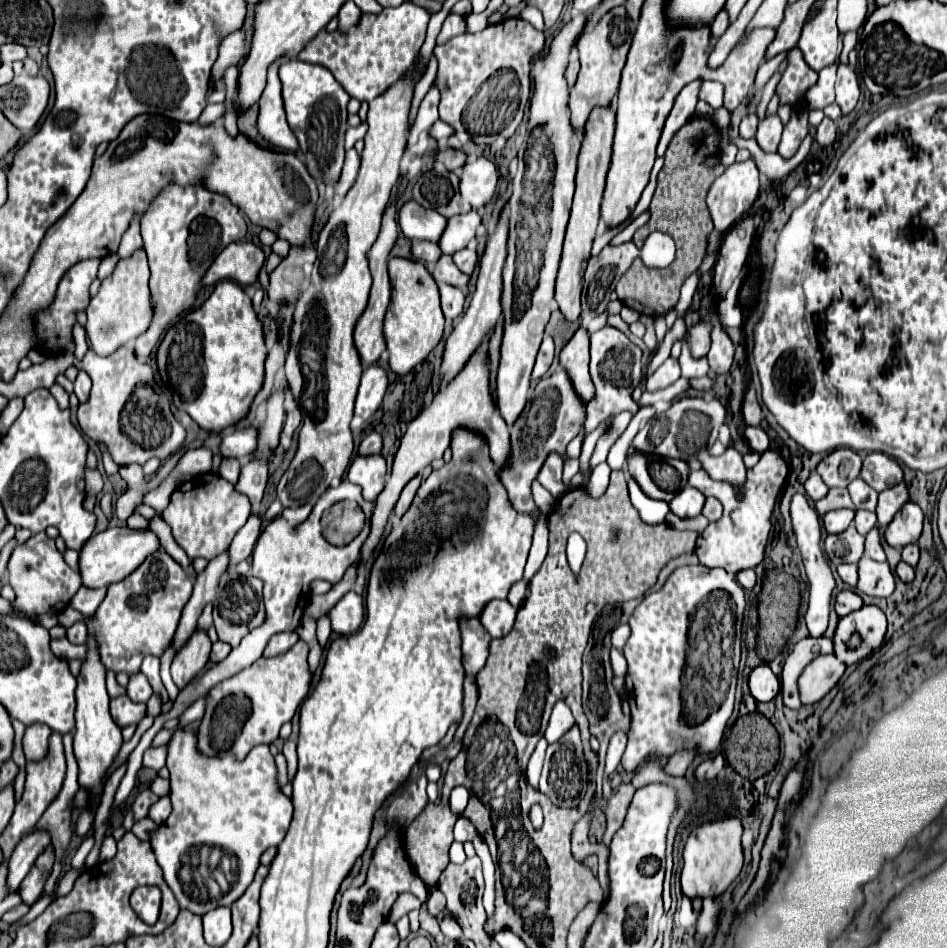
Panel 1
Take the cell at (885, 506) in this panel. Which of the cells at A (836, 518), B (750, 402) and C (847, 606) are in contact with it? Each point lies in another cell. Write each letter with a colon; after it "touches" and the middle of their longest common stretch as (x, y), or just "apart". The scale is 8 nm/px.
A: apart
B: apart
C: apart

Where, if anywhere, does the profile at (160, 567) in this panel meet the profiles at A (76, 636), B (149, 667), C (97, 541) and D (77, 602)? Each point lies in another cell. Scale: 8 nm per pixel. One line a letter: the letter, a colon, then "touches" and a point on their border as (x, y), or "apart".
A: touches (85, 626)
B: touches (145, 657)
C: touches (135, 569)
D: touches (93, 611)

